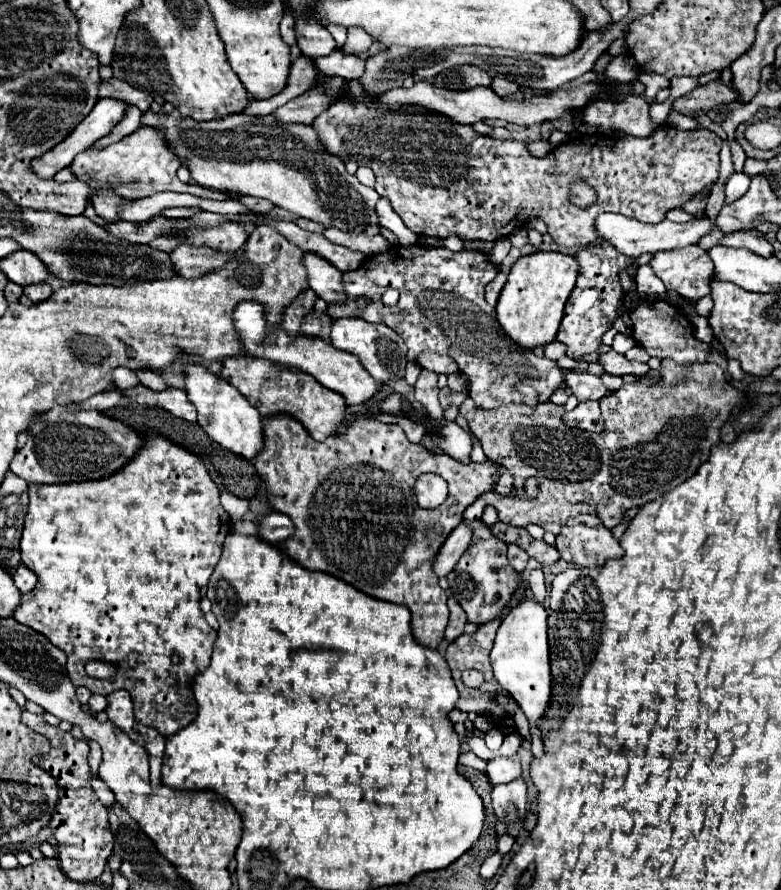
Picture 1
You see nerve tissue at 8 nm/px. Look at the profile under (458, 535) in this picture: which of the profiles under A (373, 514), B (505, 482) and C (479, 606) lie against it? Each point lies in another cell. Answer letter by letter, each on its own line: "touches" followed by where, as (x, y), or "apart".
A: touches (439, 548)
B: apart
C: touches (465, 549)

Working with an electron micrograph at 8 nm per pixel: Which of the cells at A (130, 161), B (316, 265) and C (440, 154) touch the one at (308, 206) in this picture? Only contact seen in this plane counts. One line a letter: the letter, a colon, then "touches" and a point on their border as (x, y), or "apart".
A: touches (167, 141)
B: apart
C: touches (325, 147)

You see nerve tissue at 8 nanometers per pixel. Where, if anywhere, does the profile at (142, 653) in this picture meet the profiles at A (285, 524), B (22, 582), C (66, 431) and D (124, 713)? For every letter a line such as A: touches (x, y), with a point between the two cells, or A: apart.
A: apart
B: touches (36, 577)
C: touches (93, 479)
D: touches (129, 696)

